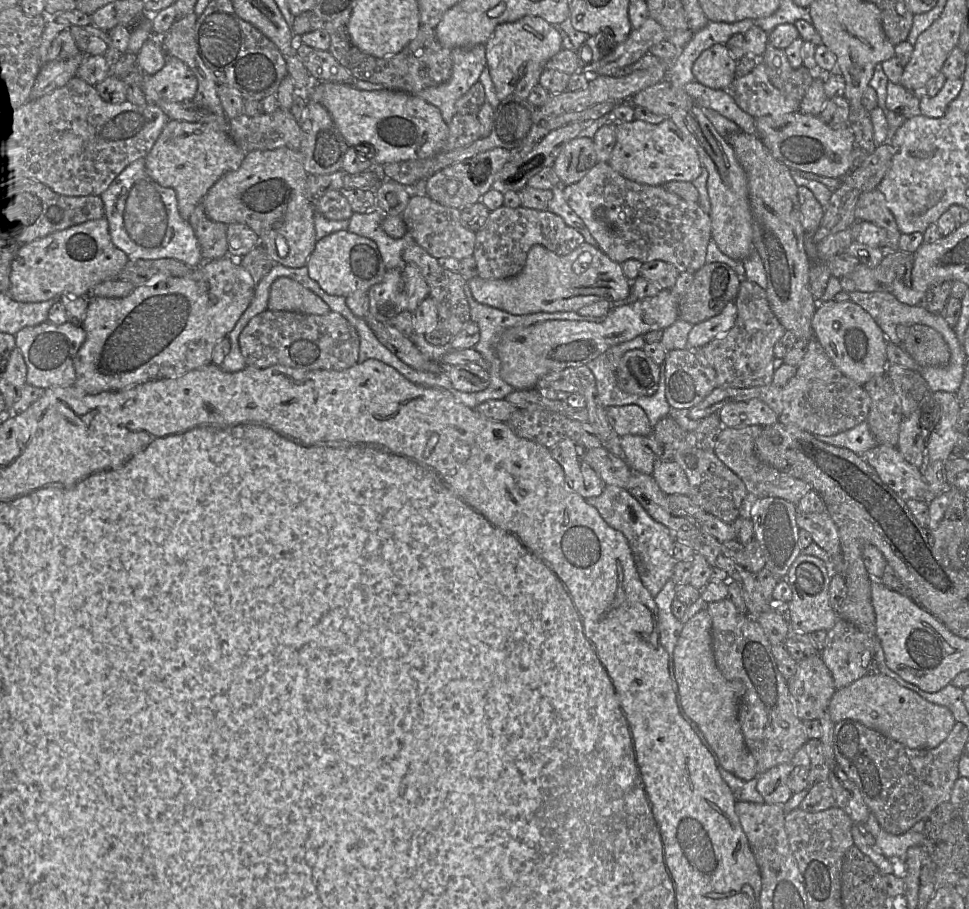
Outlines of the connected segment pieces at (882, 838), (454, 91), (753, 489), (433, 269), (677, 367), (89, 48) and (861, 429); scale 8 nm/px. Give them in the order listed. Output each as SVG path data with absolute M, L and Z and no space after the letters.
M871 812L866 822L862 825L857 825L857 826L861 826L862 830L868 832L874 837L876 842L875 845L876 849L889 860L904 860L909 848L911 848L912 846L923 845L923 833L908 831L900 835L890 834L882 829L875 815L873 815Z
M478 44L469 48L456 47L451 50L451 58L452 75L448 81L411 94L437 107L447 125L456 114L456 101L479 81L487 65L485 45Z
M759 425L739 428L723 427L714 448L715 455L743 481L748 493L754 494L758 499L777 497L796 505L813 488L807 482L763 463L756 456L754 444L756 438L761 434L762 428Z
M417 243L409 245L404 250L403 260L419 269L429 287L429 296L433 298L437 307L437 324L432 331L424 335L425 340L432 345L449 344L471 320L470 307L464 292L464 284L467 280L458 271L450 271L441 266L435 257Z
M691 349L666 352L663 366L666 400L673 409L690 409L717 387L715 370L703 366Z
M70 26L71 32L79 50L87 56L100 55L105 57L109 67L115 64L123 53L112 44L107 32L93 26Z
M867 421L862 422L850 430L832 436L814 436L824 443L847 448L861 457L878 444L870 431Z

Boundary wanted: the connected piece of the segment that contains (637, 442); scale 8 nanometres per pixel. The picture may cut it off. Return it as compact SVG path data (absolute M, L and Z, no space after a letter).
M652 434L625 435L621 437L621 447L625 453L625 462L632 471L652 475L655 460L660 456L660 448Z

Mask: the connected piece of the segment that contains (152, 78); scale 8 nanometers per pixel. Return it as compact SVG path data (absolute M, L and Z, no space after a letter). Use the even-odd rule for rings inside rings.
M176 57L166 58L164 67L153 75L143 75L141 89L145 95L148 105L155 105L159 100L167 101L189 101L193 100L198 88L198 80L190 68Z

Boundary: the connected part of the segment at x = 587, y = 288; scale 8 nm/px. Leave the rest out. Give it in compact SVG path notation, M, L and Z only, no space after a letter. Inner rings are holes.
M586 242L567 255L557 255L535 244L528 252L524 268L516 276L484 279L477 275L468 280L477 302L512 314L577 312L581 307L601 300L614 303L629 297L631 283L624 275L620 263L612 261L599 247Z

